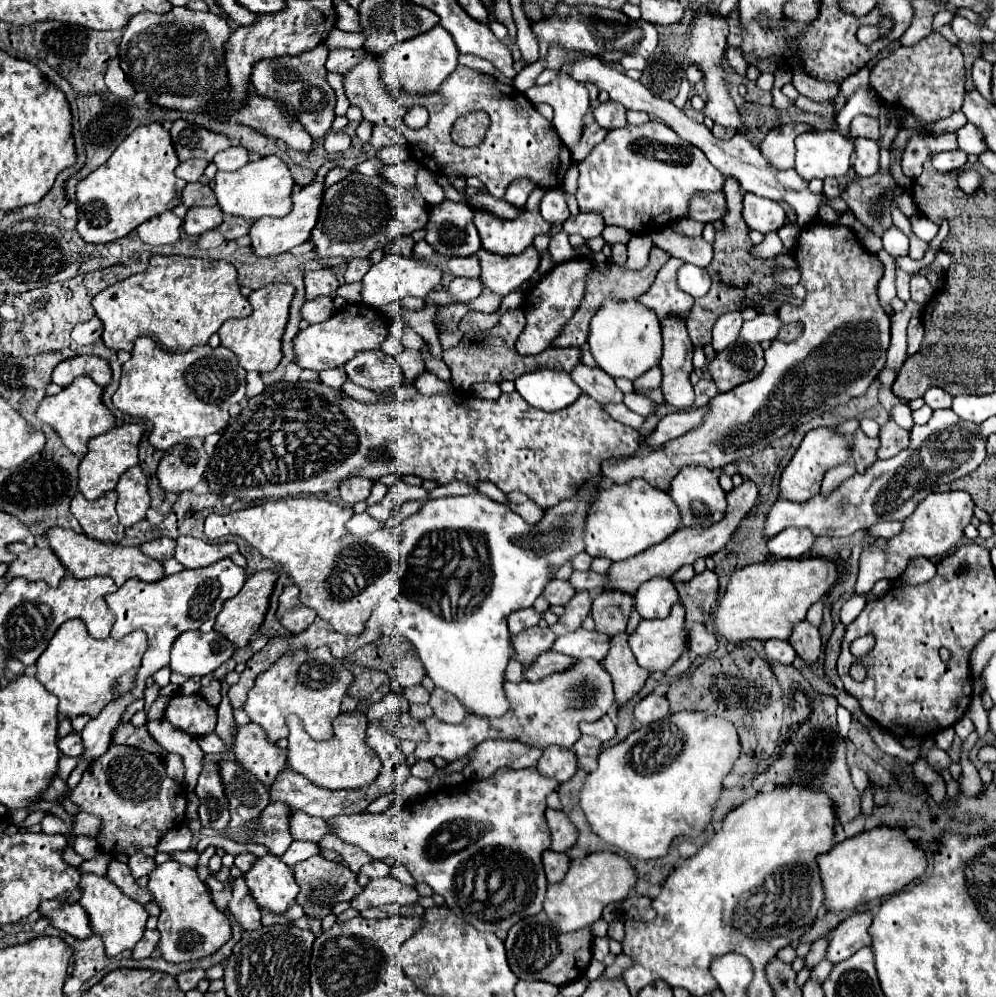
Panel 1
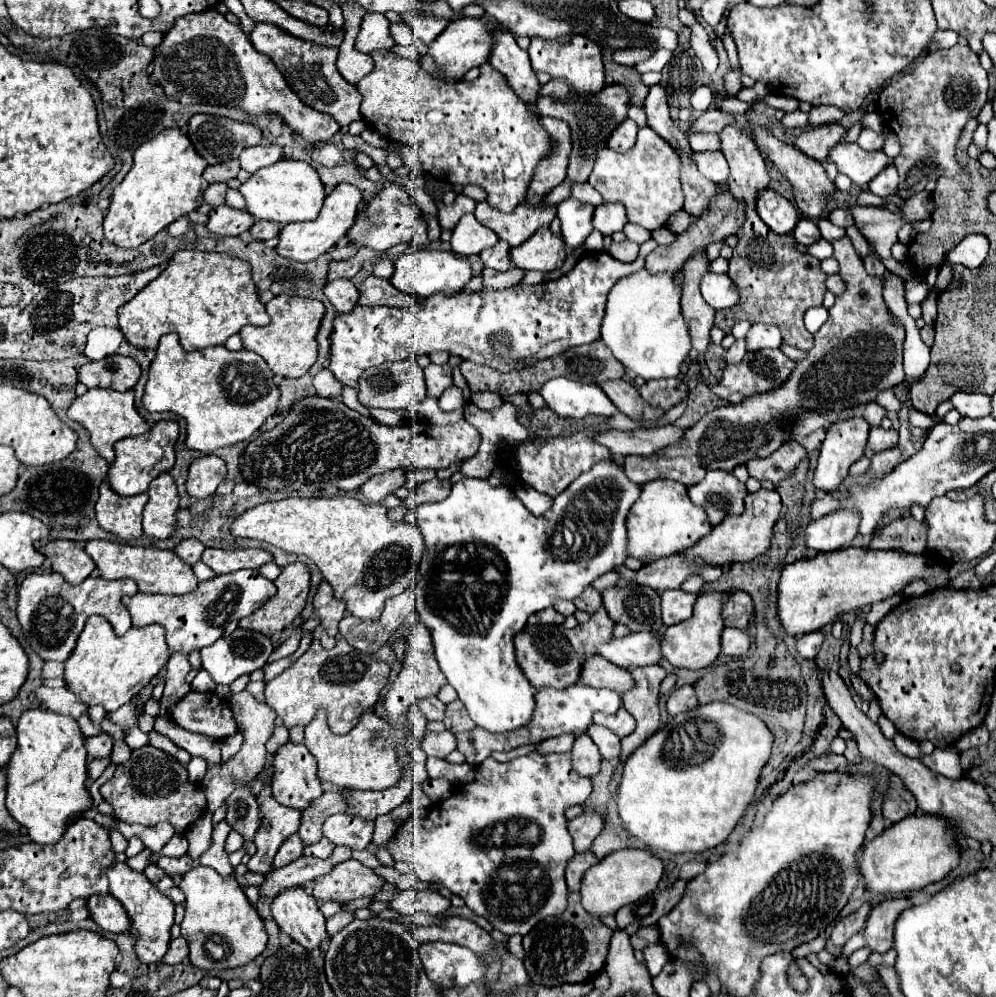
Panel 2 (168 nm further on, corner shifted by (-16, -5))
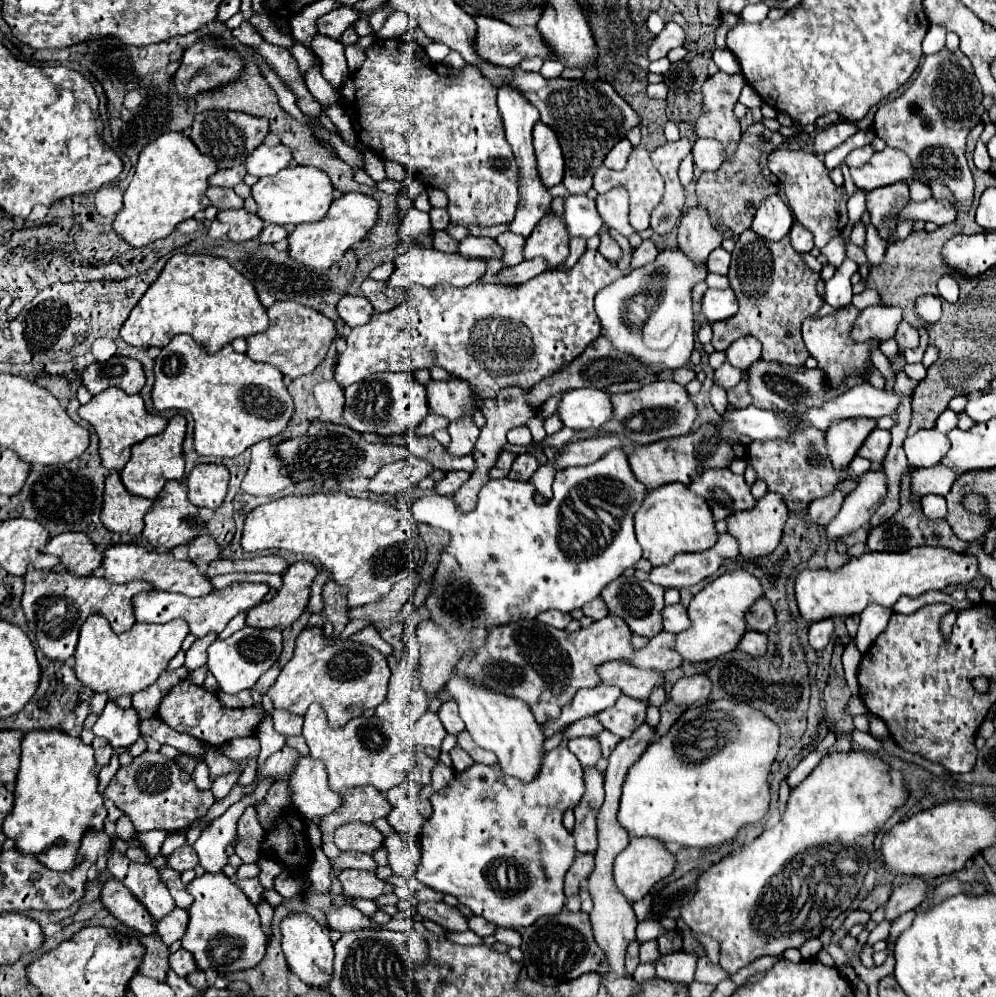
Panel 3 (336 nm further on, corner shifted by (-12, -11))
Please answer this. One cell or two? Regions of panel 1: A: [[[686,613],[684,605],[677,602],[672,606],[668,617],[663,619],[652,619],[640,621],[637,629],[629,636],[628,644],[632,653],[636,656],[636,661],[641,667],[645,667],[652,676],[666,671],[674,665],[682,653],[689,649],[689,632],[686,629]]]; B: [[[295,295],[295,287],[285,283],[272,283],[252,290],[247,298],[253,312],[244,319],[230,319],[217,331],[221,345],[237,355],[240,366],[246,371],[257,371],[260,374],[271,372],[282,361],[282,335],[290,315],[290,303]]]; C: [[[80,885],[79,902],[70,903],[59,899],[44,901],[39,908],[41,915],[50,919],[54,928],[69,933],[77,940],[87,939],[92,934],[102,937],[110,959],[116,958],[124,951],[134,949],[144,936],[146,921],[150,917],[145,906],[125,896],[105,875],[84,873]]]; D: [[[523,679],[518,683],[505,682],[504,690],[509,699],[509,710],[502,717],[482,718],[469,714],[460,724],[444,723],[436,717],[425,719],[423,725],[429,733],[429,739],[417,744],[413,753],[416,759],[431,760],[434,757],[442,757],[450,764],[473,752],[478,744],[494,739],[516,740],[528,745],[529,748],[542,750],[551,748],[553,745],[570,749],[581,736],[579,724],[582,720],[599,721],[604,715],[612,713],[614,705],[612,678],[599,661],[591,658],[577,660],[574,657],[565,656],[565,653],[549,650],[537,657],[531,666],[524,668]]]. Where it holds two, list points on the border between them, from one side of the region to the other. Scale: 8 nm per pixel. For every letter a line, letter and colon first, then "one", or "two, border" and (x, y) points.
A: one
B: one
C: two, border (79, 902), (88, 916), (88, 924), (93, 933)
D: two, border (577, 661), (564, 670), (552, 672), (535, 681), (524, 680)

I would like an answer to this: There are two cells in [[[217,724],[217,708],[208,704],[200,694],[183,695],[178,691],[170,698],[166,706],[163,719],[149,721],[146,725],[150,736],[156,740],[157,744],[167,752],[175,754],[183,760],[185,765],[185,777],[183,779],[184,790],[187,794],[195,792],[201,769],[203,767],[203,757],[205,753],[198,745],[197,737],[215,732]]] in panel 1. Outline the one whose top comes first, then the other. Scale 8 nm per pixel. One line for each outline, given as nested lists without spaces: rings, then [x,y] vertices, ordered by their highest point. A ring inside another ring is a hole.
[[[178,691],[170,698],[163,718],[176,729],[197,738],[215,732],[217,708],[208,704],[200,694],[183,695]]]
[[[164,718],[149,721],[145,725],[153,740],[156,740],[167,754],[175,754],[183,760],[185,765],[184,790],[187,794],[195,792],[203,767],[202,758],[205,755],[198,745],[197,738],[188,736],[188,733],[176,729]]]

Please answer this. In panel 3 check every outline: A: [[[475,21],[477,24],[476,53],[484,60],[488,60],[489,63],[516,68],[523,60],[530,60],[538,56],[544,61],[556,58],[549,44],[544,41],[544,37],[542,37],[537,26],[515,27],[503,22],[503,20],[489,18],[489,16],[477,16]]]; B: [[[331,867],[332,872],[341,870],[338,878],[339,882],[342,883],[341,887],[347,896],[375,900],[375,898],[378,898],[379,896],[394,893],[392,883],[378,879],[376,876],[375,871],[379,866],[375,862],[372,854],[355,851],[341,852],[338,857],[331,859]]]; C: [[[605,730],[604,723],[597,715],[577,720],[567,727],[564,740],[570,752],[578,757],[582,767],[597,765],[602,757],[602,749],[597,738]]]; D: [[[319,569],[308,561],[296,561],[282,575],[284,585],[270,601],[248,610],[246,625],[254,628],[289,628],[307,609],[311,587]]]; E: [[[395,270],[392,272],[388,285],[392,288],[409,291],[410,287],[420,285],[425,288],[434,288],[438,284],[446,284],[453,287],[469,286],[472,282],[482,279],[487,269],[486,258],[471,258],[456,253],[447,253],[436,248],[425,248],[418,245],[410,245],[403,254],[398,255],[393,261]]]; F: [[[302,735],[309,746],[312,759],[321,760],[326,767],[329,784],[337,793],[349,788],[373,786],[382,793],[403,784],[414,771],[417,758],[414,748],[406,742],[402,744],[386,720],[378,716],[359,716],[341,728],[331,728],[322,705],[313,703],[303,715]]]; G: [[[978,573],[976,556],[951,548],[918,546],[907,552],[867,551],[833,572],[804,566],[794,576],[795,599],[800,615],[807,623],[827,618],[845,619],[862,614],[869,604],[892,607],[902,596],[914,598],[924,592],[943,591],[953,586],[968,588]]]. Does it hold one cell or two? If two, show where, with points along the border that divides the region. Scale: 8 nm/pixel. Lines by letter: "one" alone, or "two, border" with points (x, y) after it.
A: one
B: two, border (341, 871), (344, 868), (374, 871)
C: two, border (596, 737), (583, 735), (571, 737), (566, 742)
D: one
E: one
F: one
G: one

